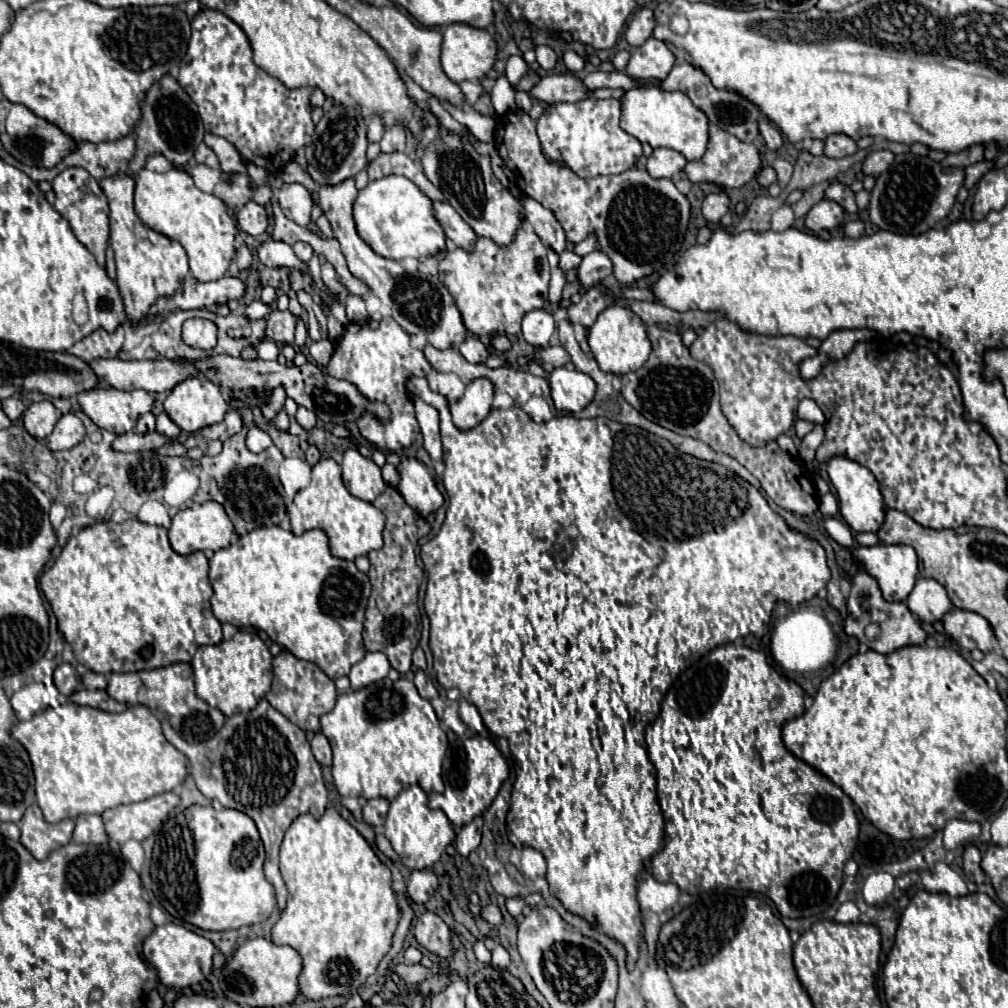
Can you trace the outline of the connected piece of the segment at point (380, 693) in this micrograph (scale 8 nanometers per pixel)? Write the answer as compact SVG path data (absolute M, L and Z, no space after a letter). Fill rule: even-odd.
M385 677L383 681L371 683L371 685L363 687L363 689L359 689L359 691L351 691L351 693L339 695L339 697L337 697L337 705L333 707L333 711L329 711L329 713L321 715L319 723L321 723L321 733L329 739L331 749L333 749L333 767L331 767L331 773L333 773L335 789L339 791L339 795L341 795L341 797L363 797L363 799L375 799L375 797L379 795L379 797L387 797L389 801L393 801L393 799L397 797L397 793L399 793L399 791L403 791L405 787L409 787L411 783L419 783L427 793L431 793L431 791L441 793L441 791L444 791L445 784L443 779L441 779L441 765L443 765L443 757L445 757L445 751L447 751L447 735L445 735L445 731L441 729L441 723L439 723L439 719L437 719L437 715L435 715L435 711L433 711L431 703L429 703L427 699L423 699L423 697L417 693L417 689L415 689L413 681L409 681L409 679L391 681L391 679L387 679L387 677Z

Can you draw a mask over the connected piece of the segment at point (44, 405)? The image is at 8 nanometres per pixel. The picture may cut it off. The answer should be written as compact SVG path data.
M47 399L33 403L23 413L23 423L25 423L27 433L33 435L33 437L37 437L37 439L45 439L53 431L57 419L59 419L57 417L57 409Z

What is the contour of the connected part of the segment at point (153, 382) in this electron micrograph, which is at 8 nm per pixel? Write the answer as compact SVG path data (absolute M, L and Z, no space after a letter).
M93 359L91 363L93 373L101 379L101 385L115 387L115 389L145 389L149 393L165 393L171 391L179 381L187 377L195 377L197 371L189 363L179 363L173 359L163 359L163 361L123 361L123 359Z

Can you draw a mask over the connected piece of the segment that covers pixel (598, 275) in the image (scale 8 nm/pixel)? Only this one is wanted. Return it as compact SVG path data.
M595 249L593 253L585 255L583 261L581 261L581 265L579 265L579 281L581 281L583 289L593 287L595 283L603 281L611 273L613 273L611 259L601 249Z

